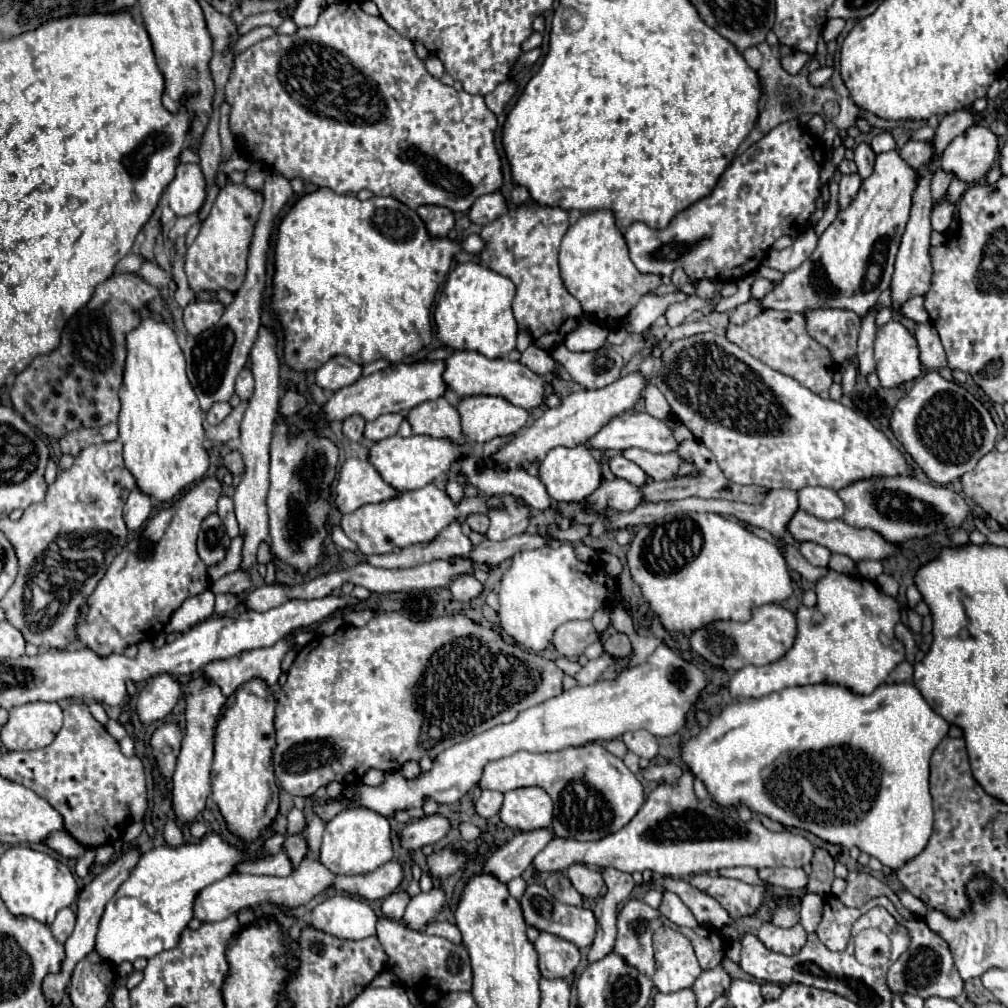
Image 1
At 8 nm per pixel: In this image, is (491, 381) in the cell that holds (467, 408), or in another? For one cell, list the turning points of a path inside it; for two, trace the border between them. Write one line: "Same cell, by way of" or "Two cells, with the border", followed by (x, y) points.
Two cells, with the border (456, 399), (480, 394), (502, 396), (508, 402), (530, 412)

